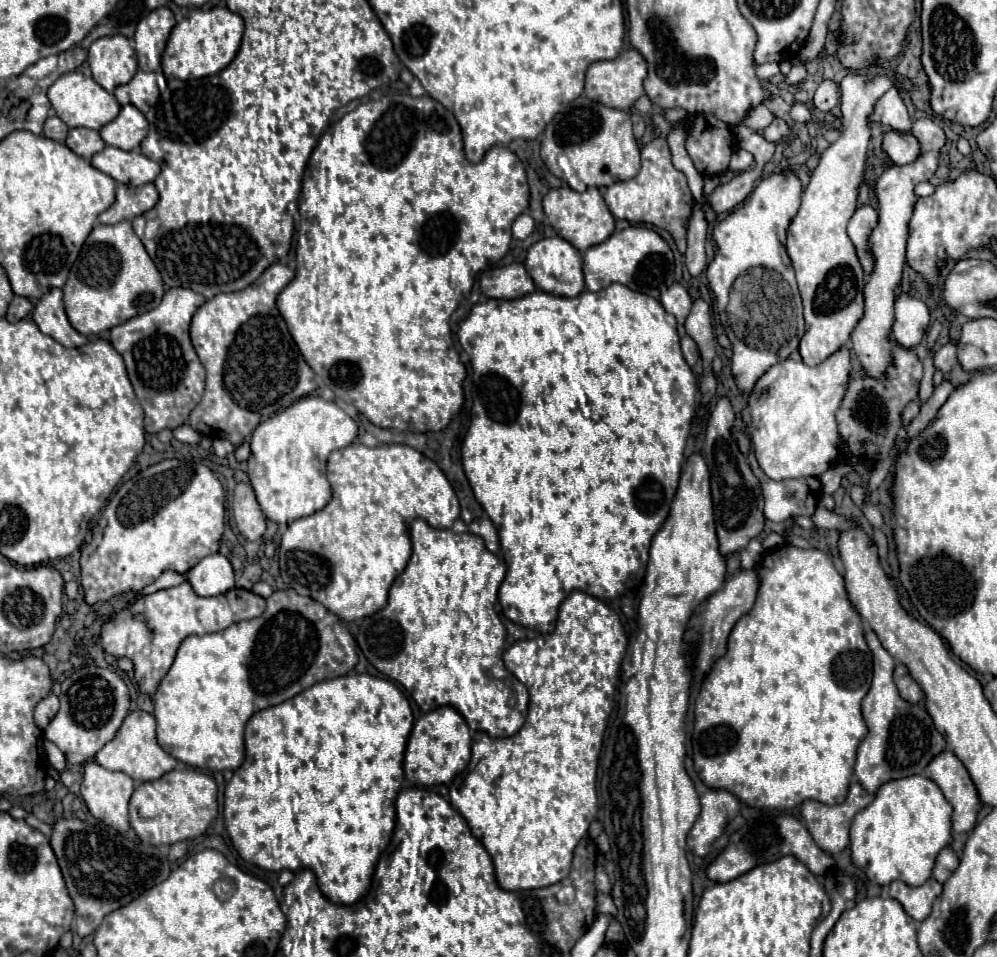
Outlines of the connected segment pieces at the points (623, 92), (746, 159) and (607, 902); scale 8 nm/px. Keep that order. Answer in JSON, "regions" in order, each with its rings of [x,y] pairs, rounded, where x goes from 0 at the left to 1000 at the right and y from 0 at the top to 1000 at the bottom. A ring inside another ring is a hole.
{"regions":[[[[630,51],[630,53],[624,53],[614,64],[598,64],[598,66],[594,66],[590,70],[590,74],[588,74],[586,97],[588,97],[590,103],[606,108],[608,112],[630,116],[636,110],[636,106],[646,97],[644,85],[648,83],[648,78],[650,78],[648,62],[638,51]]],[[[740,156],[740,158],[734,162],[734,168],[732,168],[732,177],[734,177],[736,181],[740,181],[740,179],[744,179],[746,175],[750,175],[754,168],[756,168],[756,164],[754,164],[752,160],[748,160],[746,156]]],[[[600,933],[600,937],[598,937],[598,952],[606,954],[606,956],[618,956],[618,948],[616,948],[614,939],[604,933]]]]}

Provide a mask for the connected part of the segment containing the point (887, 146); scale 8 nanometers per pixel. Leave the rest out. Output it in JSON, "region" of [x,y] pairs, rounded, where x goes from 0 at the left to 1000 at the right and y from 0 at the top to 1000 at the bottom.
{"region":[[[899,137],[889,139],[885,154],[899,172],[911,172],[911,170],[919,168],[925,158],[923,147],[917,141],[905,141]]]}

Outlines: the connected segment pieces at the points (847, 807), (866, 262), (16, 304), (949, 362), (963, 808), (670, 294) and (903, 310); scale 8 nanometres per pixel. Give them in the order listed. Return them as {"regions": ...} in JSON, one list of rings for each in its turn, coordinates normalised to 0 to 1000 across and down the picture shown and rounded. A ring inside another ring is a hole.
{"regions":[[[[855,816],[853,818],[853,829],[849,833],[847,839],[841,839],[841,841],[826,841],[822,837],[806,837],[802,841],[802,850],[804,850],[804,858],[808,862],[808,866],[812,868],[816,881],[828,889],[828,891],[843,891],[845,887],[851,885],[853,881],[853,862],[855,862],[855,856],[859,850],[863,850],[865,845],[869,845],[873,839],[875,839],[875,831],[871,831],[865,820],[861,816]]],[[[861,216],[851,233],[851,248],[859,258],[867,285],[875,283],[875,266],[871,266],[871,246],[875,243],[875,237],[879,237],[879,229],[881,225],[877,216]]],[[[16,308],[16,310],[10,315],[10,319],[8,319],[6,333],[14,338],[14,335],[24,333],[30,325],[32,325],[32,317],[30,317],[26,310],[18,310],[18,308]]],[[[951,356],[949,361],[945,361],[939,371],[937,371],[937,381],[941,386],[945,386],[947,390],[951,390],[957,381],[959,381],[959,361],[955,356]]],[[[949,783],[939,789],[935,797],[931,797],[927,810],[943,822],[949,837],[957,843],[955,866],[959,870],[975,868],[981,856],[983,833],[963,793],[959,793],[959,789]]],[[[676,296],[674,300],[670,300],[666,306],[664,306],[664,321],[670,325],[670,327],[674,327],[678,333],[680,333],[680,338],[682,340],[686,340],[686,335],[688,335],[688,331],[692,329],[692,323],[694,323],[694,315],[692,315],[692,310],[690,310],[690,304],[684,300],[684,298],[680,298],[680,296]]],[[[911,306],[899,310],[895,352],[905,363],[919,363],[933,340],[931,319]]]]}

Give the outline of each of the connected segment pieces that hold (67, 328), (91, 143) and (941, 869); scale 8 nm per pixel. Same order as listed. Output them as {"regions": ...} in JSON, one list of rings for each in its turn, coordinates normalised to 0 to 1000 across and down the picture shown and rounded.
{"regions":[[[[52,302],[42,308],[32,325],[32,333],[44,350],[50,350],[64,363],[80,363],[86,358],[86,352],[80,350],[66,333],[62,302]]],[[[78,133],[78,135],[70,135],[66,152],[80,164],[84,166],[92,166],[94,160],[104,156],[104,147],[100,143],[98,137],[94,135],[86,135],[86,133]]],[[[947,885],[941,896],[939,896],[939,904],[937,904],[937,910],[935,910],[935,916],[943,923],[947,923],[951,918],[951,914],[961,906],[961,896],[959,891],[955,889],[955,885]]]]}

